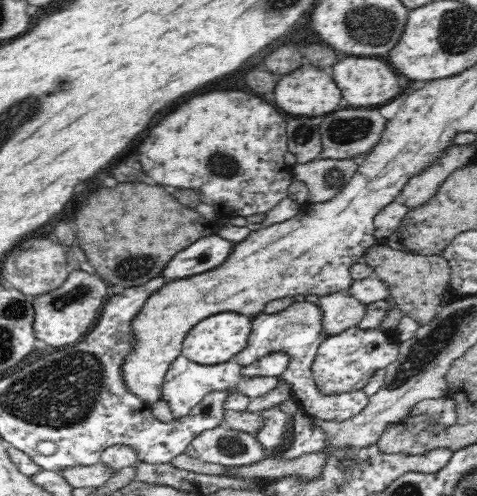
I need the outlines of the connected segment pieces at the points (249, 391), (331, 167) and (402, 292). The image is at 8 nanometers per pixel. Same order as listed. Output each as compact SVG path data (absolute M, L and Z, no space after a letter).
M184 355L178 356L170 365L162 386L161 399L168 402L170 411L174 414L175 420L190 414L190 410L196 404L202 402L202 398L216 390L233 390L235 393L244 394L250 399L269 394L273 388L279 387L279 377L248 378L241 374L241 366L234 360L212 366L200 365L188 360Z
M363 156L352 159L316 159L292 166L293 178L301 180L308 188L309 203L327 202L346 186Z
M383 242L372 245L361 257L361 262L374 267L374 276L386 282L388 291L403 314L413 318L419 326L428 324L441 311L451 289L450 265L441 255L424 256L393 249Z

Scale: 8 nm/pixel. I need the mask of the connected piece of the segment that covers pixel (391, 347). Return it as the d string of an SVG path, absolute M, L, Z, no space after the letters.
M359 326L347 328L334 336L327 336L318 346L316 358L312 362L315 384L327 396L363 390L376 370L386 369L390 363L396 363L399 344L400 341L394 337L392 331L364 330Z

